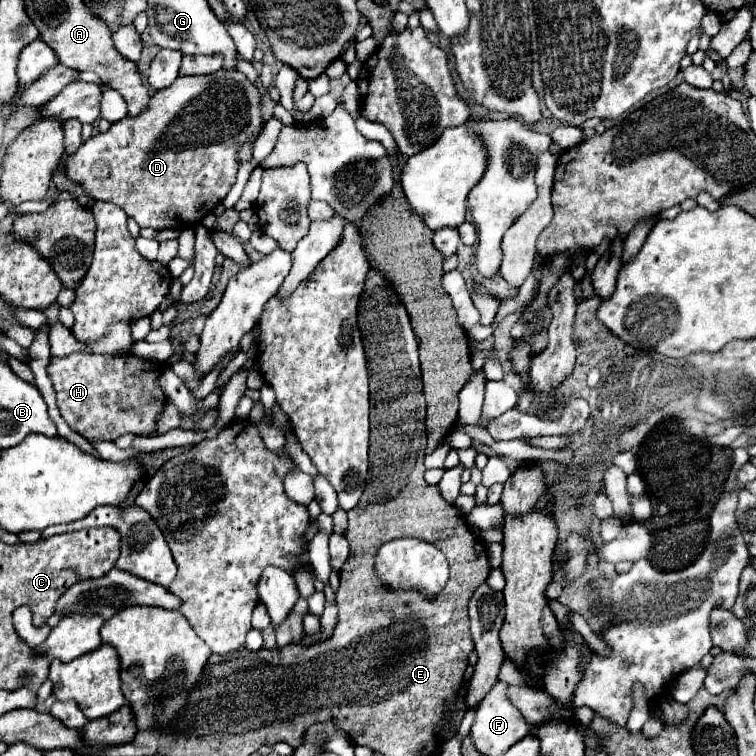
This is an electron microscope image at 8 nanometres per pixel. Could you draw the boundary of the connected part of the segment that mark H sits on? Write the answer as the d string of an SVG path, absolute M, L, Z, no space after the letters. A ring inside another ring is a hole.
M88 351L72 353L68 357L52 357L48 361L48 377L54 383L56 389L56 401L60 415L64 421L82 437L86 439L104 439L104 441L114 441L116 437L124 433L134 433L134 435L144 435L144 437L154 437L156 435L156 417L160 417L160 411L164 411L164 391L160 391L160 375L162 375L164 365L152 359L142 359L136 357L134 353L114 353L114 355L96 355Z

